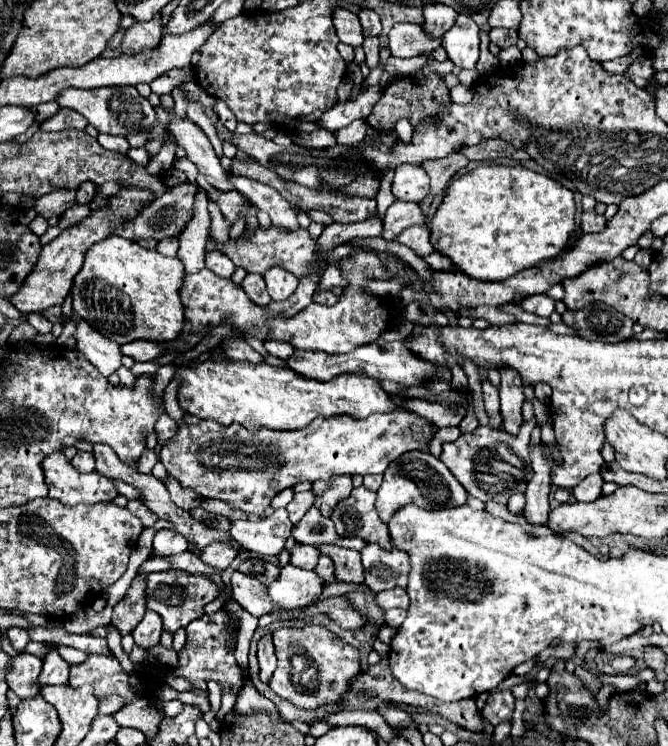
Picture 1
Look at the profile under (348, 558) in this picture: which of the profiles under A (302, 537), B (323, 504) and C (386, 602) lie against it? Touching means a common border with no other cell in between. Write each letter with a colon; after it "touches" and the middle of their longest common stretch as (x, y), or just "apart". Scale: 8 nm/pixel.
A: touches (324, 544)
B: apart
C: apart

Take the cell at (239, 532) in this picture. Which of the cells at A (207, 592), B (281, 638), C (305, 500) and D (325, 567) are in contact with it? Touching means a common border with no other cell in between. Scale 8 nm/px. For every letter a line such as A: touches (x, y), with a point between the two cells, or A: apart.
A: apart
B: apart
C: touches (288, 517)
D: apart

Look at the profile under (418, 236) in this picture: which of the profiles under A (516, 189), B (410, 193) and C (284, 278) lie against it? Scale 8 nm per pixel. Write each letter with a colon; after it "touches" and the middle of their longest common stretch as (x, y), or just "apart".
A: touches (429, 238)
B: apart
C: apart

